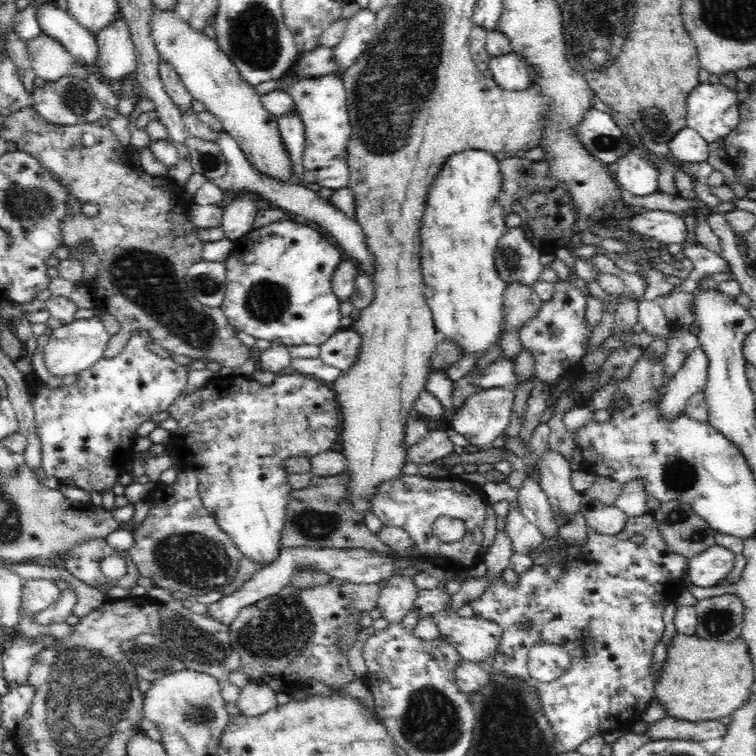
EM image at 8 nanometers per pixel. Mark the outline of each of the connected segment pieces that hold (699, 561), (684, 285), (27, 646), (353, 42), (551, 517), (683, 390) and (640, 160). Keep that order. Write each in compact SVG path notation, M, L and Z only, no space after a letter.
M712 546L689 561L688 574L692 585L714 587L734 568L735 555L724 546Z
M698 241L688 242L682 248L682 254L691 258L693 270L690 271L688 278L676 285L674 292L693 292L704 283L710 283L709 274L715 272L730 272L728 262L720 254L706 248Z
M46 633L44 637L37 643L27 643L20 637L15 637L10 648L2 651L1 658L4 666L3 679L5 686L18 688L22 684L26 684L28 673L34 665L34 658L40 654L44 648L48 648L54 644L57 639Z
M361 8L347 20L341 42L332 49L336 62L335 76L342 77L367 51L375 36L375 18L375 12Z
M528 475L517 492L516 501L523 516L538 527L544 538L558 537L559 523L548 495L541 489L538 480Z
M699 344L686 358L680 370L667 383L658 417L669 421L685 410L688 398L703 391L707 381L709 358Z
M635 149L626 151L615 163L618 183L630 194L648 196L658 192L659 170Z

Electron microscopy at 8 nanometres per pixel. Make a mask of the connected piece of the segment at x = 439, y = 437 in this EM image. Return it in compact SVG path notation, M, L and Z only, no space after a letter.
M430 429L418 442L407 448L407 460L414 464L430 464L453 452L454 445L446 430Z

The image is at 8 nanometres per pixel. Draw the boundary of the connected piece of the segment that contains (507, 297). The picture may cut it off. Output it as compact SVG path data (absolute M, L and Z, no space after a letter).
M514 281L506 285L503 303L505 322L502 326L502 334L514 329L520 330L526 322L536 318L543 300L532 287Z

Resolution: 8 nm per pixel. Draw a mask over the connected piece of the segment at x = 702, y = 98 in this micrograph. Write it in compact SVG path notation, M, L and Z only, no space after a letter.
M704 82L690 91L687 99L687 126L708 142L728 136L739 124L737 92L724 84Z

